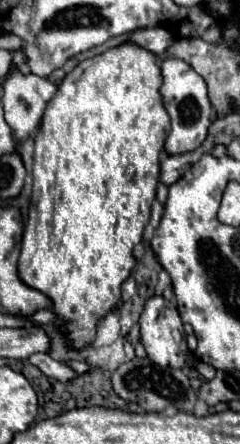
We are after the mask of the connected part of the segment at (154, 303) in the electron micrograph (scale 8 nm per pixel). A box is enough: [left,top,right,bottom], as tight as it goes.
[141,295,187,369]

